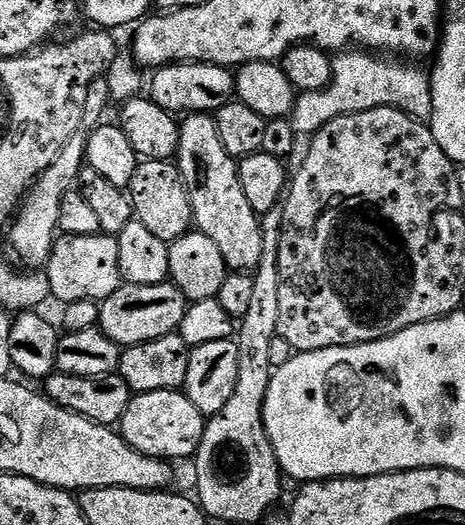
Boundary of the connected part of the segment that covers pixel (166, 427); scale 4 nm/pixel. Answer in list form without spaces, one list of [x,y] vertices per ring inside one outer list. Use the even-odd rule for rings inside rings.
[[[184,390],[156,391],[133,395],[129,407],[123,413],[119,430],[129,447],[156,459],[178,461],[196,456],[197,447],[203,441],[207,416],[199,413],[186,397]]]

